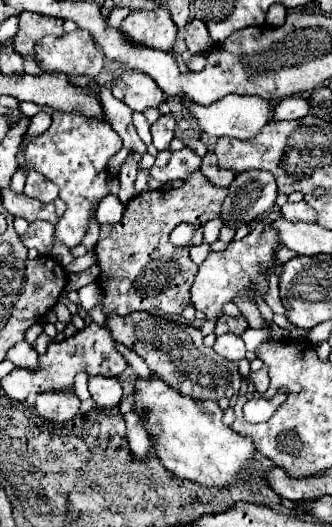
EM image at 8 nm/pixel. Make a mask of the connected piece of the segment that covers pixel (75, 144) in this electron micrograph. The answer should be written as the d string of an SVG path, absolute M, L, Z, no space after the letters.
M54 112L52 126L30 140L24 154L30 168L44 174L60 188L60 198L66 202L66 212L54 230L54 242L74 248L88 232L88 224L96 218L96 208L104 196L110 194L108 186L108 160L122 148L120 136L106 124L90 120L80 112Z

